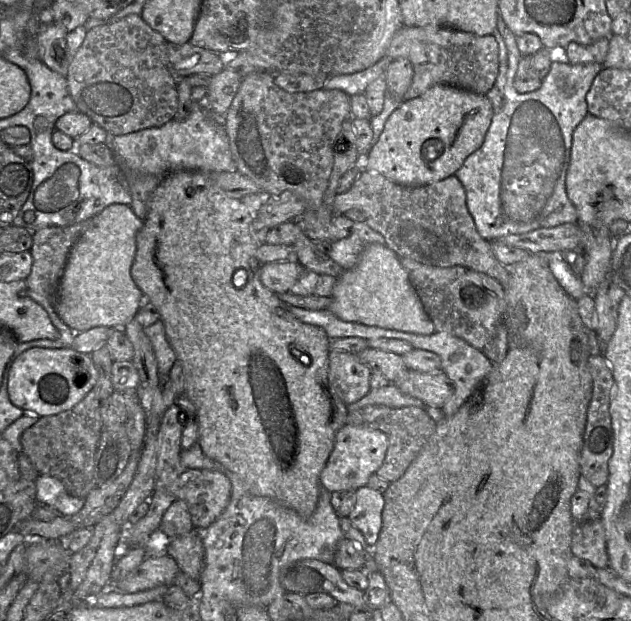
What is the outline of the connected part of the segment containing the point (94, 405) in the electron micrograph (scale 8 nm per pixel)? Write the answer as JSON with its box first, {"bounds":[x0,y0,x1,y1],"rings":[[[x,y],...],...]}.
{"bounds":[21,344,114,499],"rings":[[[107,344],[93,351],[91,358],[98,372],[98,380],[88,394],[69,410],[56,415],[40,416],[21,436],[22,452],[39,474],[58,479],[68,494],[82,499],[97,487],[93,460],[103,429],[100,406],[114,392],[111,377],[113,361]]]}

